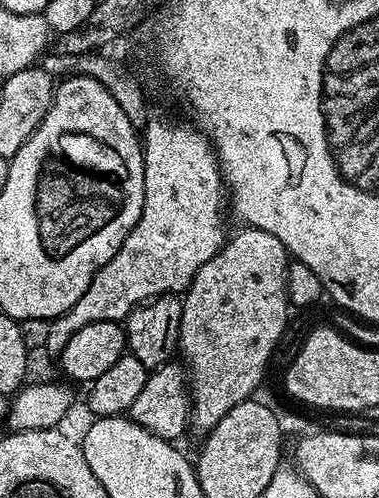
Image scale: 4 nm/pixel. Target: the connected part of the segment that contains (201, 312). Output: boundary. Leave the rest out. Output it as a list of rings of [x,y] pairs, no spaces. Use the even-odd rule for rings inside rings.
[[[248,227],[242,228],[242,233],[237,233],[228,238],[222,245],[214,257],[207,259],[207,263],[203,263],[203,267],[199,267],[199,271],[193,276],[193,281],[189,284],[189,288],[183,294],[181,302],[181,322],[179,323],[179,331],[177,332],[177,349],[182,362],[189,361],[189,369],[187,365],[187,381],[191,386],[191,429],[198,435],[210,433],[215,427],[215,423],[219,423],[219,419],[223,419],[223,415],[227,415],[227,411],[231,407],[235,407],[241,401],[248,401],[254,396],[253,393],[257,389],[257,384],[265,377],[265,368],[269,365],[269,360],[273,357],[273,348],[277,345],[277,340],[285,333],[285,324],[289,321],[289,313],[291,306],[289,297],[285,293],[285,272],[289,270],[290,255],[283,247],[283,243],[279,243],[279,239],[275,239],[275,235],[271,235],[267,231],[259,231]]]

